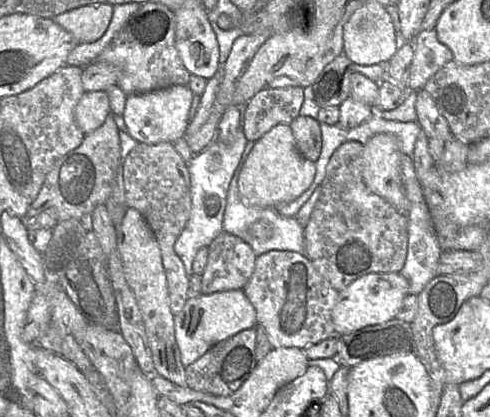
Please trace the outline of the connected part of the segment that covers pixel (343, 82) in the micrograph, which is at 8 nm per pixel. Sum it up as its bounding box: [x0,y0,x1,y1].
[312,53,352,108]

